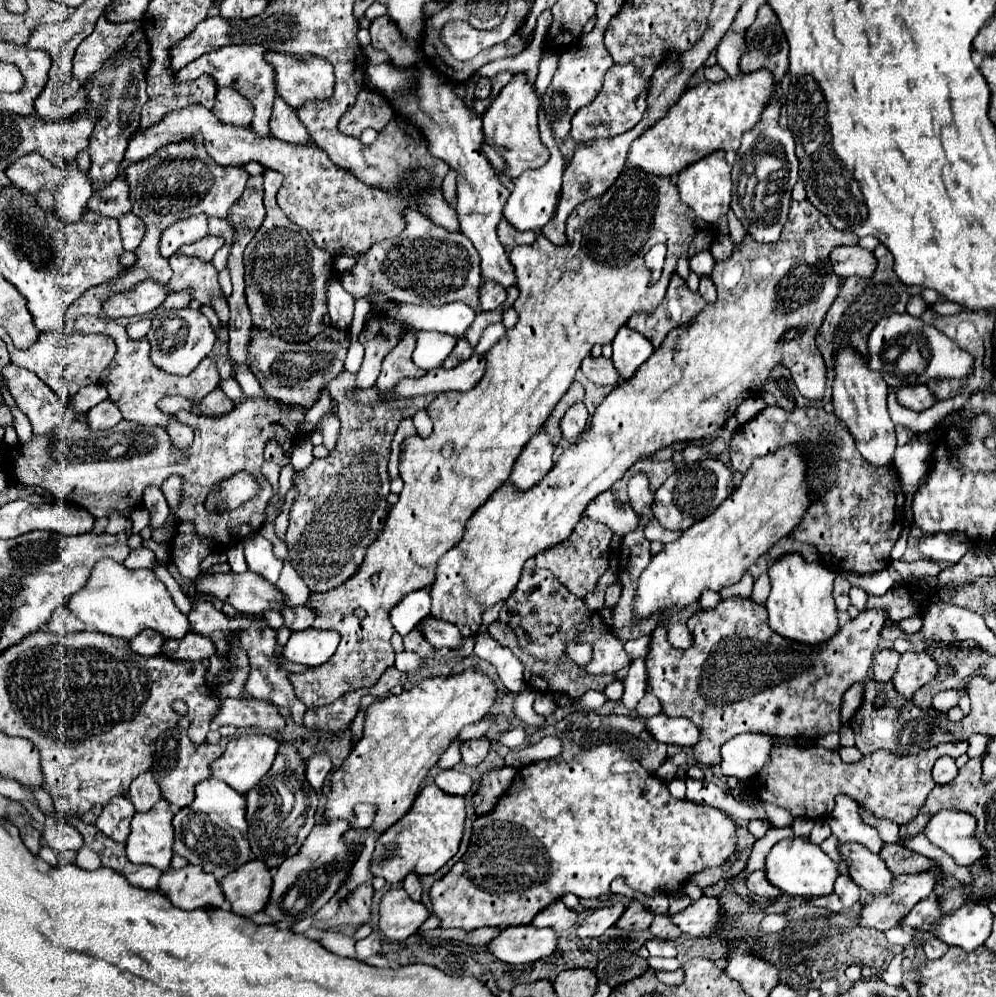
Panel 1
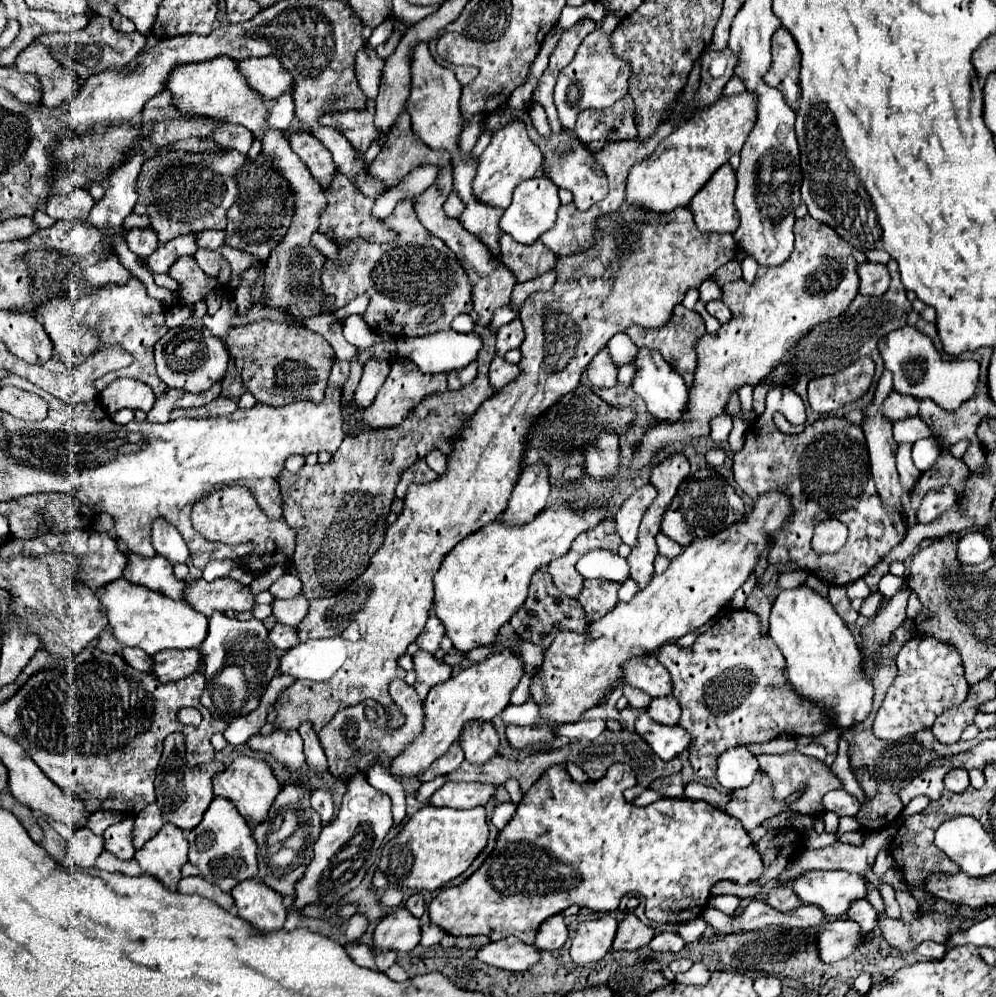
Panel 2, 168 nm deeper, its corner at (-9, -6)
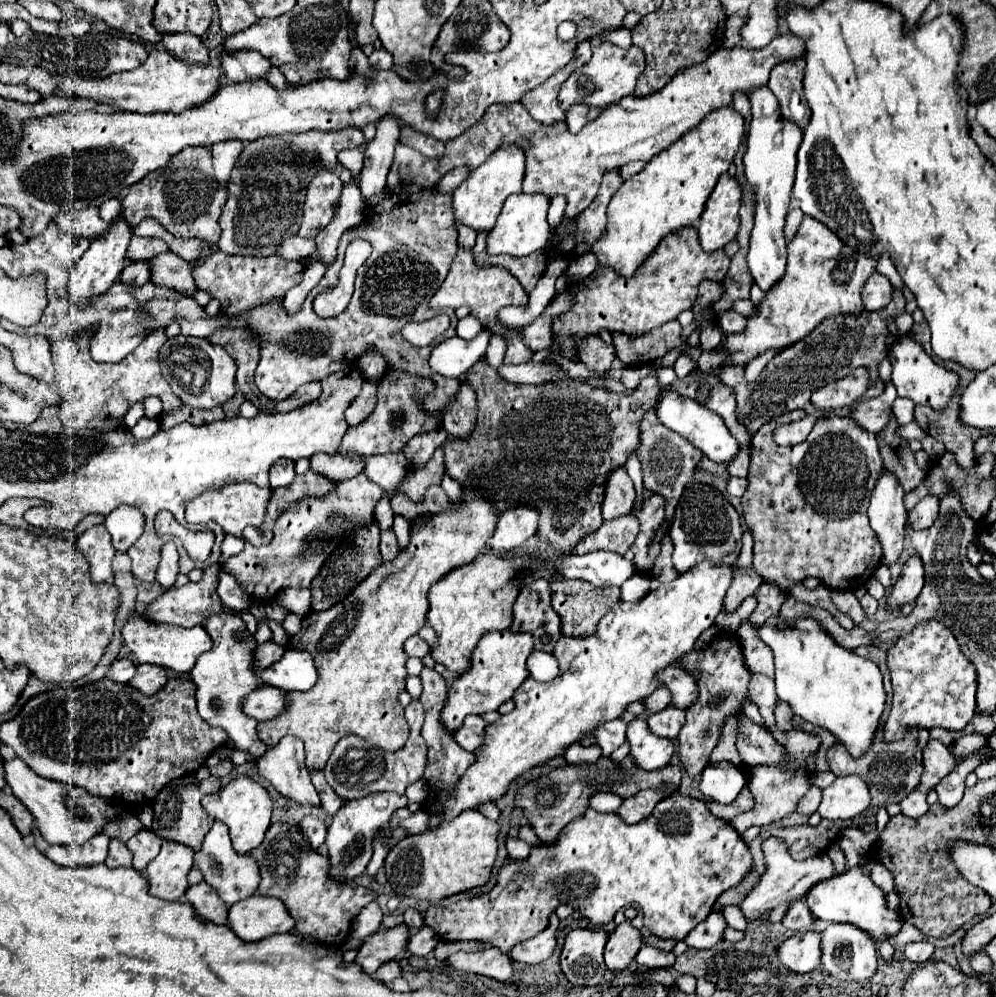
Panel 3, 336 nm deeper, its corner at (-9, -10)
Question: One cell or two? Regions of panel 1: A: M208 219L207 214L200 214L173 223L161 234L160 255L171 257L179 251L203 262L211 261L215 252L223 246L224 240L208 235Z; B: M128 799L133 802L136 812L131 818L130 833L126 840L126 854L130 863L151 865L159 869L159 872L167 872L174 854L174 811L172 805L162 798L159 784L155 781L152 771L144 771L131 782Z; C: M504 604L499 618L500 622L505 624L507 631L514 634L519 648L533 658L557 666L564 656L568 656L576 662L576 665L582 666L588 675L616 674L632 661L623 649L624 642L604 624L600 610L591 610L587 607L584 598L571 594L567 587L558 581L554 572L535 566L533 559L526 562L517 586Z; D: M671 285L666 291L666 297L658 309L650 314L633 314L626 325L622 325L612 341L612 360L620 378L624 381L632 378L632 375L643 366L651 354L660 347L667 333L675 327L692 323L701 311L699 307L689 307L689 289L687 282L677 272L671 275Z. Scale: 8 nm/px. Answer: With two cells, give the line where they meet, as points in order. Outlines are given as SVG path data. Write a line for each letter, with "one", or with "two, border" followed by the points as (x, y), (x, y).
A: two, border (208, 235), (183, 244), (179, 250)
B: two, border (162, 798), (149, 809), (136, 812)
C: two, border (566, 655), (565, 647), (570, 642), (586, 642), (591, 648), (591, 655), (582, 666)
D: two, border (626, 325), (642, 334), (655, 350)

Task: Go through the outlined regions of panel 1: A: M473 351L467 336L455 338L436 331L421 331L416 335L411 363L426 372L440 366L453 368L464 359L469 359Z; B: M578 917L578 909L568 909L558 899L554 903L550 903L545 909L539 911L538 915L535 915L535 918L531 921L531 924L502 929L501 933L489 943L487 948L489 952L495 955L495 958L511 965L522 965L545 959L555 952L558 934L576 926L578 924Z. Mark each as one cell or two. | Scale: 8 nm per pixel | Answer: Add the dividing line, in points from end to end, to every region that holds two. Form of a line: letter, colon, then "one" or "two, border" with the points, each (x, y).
A: two, border (457, 338), (450, 352), (442, 365)
B: two, border (531, 924), (537, 927), (550, 926), (558, 933)

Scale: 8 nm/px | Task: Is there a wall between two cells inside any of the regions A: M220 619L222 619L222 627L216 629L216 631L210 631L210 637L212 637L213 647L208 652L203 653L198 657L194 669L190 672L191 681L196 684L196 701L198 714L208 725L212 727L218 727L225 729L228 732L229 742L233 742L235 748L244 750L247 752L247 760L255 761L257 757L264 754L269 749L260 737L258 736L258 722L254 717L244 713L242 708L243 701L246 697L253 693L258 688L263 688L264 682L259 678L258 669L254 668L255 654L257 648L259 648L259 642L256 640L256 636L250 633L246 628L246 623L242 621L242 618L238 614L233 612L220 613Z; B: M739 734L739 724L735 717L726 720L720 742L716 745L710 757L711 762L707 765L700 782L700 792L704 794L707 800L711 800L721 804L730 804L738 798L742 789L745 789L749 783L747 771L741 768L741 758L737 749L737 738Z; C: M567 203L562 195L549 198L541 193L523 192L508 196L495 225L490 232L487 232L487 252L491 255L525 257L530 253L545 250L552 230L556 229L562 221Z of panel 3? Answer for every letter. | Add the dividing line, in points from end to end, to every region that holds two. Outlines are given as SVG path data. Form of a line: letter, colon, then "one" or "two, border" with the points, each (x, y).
A: one
B: two, border (710, 762), (727, 760), (739, 765)
C: two, border (551, 198), (545, 216), (551, 231)

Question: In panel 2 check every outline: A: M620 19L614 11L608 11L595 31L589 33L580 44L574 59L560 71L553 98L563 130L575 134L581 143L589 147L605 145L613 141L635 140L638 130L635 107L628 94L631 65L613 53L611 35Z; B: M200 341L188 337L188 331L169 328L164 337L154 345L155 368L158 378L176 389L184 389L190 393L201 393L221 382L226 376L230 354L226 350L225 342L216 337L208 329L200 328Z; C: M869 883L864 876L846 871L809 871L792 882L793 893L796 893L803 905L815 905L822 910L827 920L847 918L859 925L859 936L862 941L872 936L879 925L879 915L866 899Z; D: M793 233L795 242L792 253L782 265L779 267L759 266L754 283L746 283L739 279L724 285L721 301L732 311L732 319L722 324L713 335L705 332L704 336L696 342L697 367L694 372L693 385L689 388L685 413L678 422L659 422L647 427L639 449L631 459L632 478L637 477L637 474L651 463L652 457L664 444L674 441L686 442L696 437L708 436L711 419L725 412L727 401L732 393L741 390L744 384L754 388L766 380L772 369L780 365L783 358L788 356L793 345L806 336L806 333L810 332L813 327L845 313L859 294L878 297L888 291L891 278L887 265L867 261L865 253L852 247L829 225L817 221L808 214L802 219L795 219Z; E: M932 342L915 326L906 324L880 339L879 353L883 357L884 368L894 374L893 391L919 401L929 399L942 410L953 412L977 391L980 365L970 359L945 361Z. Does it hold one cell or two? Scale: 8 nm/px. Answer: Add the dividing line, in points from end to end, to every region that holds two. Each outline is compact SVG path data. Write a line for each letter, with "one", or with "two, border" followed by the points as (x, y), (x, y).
A: two, border (627, 94), (606, 108), (581, 109), (575, 120), (574, 132)
B: one
C: two, border (865, 898), (855, 900), (846, 910), (844, 916)
D: two, border (867, 262), (862, 262), (856, 270), (859, 293)
E: one

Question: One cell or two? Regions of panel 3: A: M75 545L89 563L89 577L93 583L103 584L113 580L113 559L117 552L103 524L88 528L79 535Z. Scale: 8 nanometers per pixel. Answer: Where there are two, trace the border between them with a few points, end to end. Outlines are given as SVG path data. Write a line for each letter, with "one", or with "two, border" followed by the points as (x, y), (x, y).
A: one

